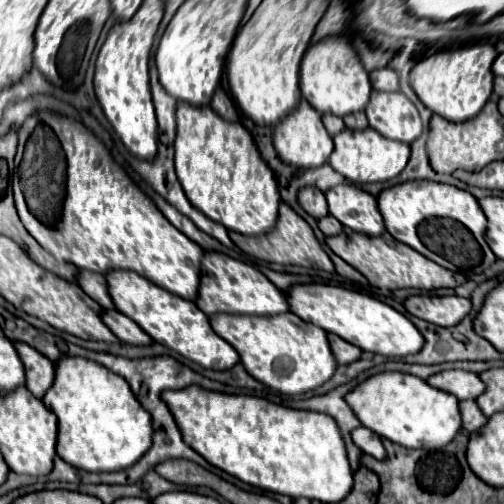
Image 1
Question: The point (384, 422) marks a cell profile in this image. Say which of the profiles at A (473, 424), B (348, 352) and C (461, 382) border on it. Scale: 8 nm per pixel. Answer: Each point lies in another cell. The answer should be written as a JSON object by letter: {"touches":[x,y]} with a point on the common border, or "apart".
{"A":{"touches":[460,413]},"B":"apart","C":{"touches":[442,390]}}

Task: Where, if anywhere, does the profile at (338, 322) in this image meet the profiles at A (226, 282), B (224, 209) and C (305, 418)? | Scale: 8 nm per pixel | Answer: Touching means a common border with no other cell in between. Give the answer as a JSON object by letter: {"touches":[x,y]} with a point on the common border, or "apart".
{"A":{"touches":[287,301]},"B":"apart","C":"apart"}

